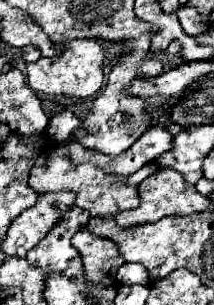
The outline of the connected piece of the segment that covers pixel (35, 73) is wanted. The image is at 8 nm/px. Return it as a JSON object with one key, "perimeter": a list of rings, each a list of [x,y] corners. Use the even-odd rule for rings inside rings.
{"perimeter":[[[75,39],[69,47],[63,47],[61,57],[45,59],[41,57],[35,63],[27,63],[27,79],[29,87],[37,93],[47,95],[71,95],[71,97],[91,97],[103,85],[103,61],[105,49],[95,39]]]}

